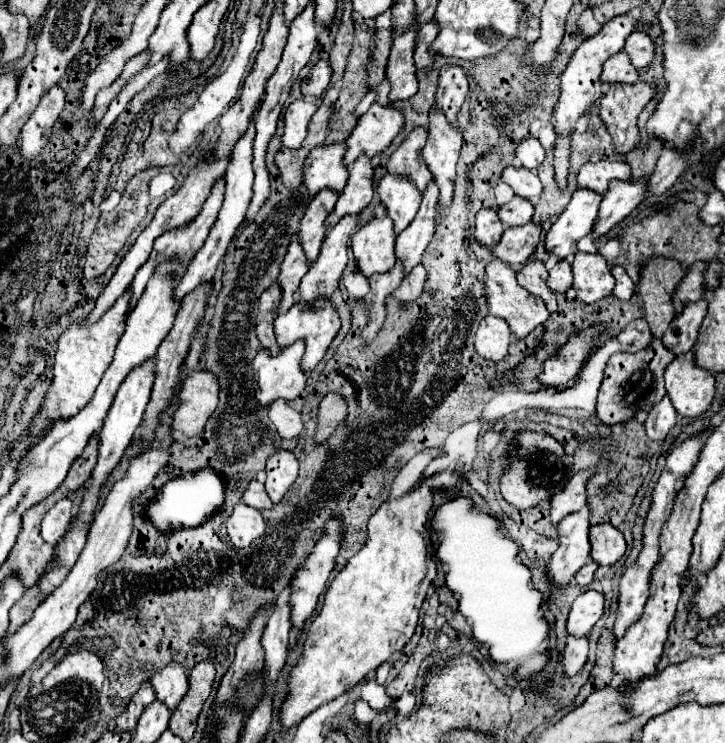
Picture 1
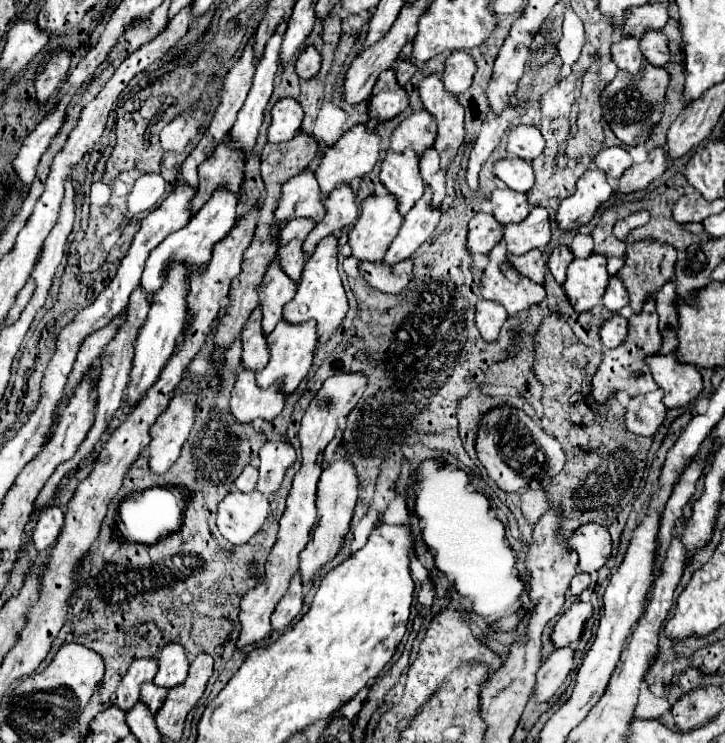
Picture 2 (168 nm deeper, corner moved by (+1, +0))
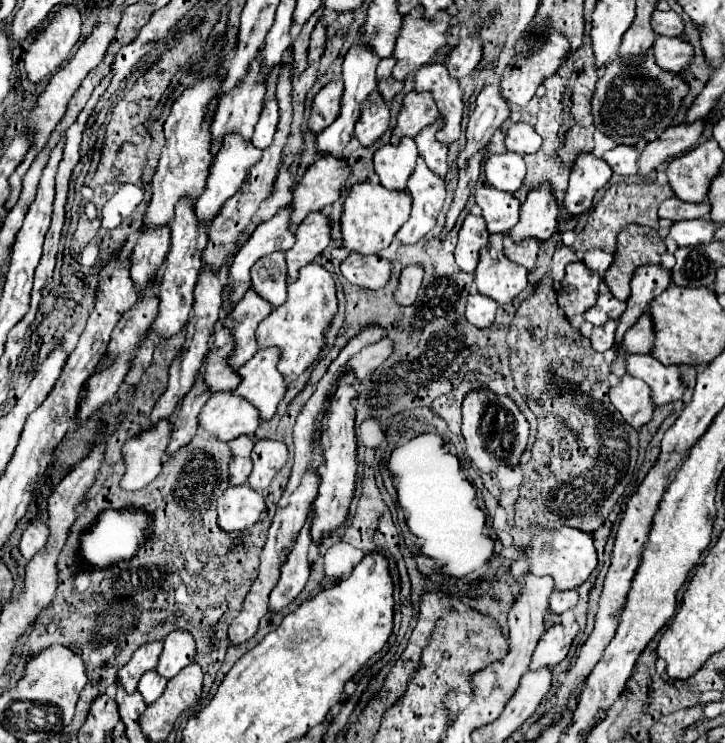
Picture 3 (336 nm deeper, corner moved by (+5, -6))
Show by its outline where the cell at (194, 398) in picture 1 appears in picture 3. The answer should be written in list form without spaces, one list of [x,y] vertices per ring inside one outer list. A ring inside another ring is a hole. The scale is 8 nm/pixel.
[[[162,420],[152,430],[122,444],[122,458],[126,464],[126,472],[120,480],[122,490],[142,490],[156,478],[166,454],[166,442],[170,440],[170,426],[170,422]]]

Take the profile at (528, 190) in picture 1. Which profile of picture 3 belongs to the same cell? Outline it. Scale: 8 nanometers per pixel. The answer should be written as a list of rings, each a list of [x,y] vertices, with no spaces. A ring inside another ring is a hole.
[[[516,152],[494,154],[484,164],[486,180],[504,192],[516,192],[524,180],[524,160]]]

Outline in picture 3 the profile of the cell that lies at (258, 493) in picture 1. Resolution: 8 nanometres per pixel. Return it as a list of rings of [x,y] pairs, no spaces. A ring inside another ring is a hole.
[[[232,456],[230,464],[228,464],[228,472],[230,472],[230,486],[238,486],[244,484],[248,474],[250,474],[250,466],[252,460],[250,458],[242,458],[242,456]]]

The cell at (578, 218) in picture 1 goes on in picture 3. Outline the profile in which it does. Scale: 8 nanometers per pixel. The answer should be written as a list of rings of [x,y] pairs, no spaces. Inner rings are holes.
[[[582,152],[574,160],[570,172],[570,184],[566,188],[564,208],[568,214],[584,214],[594,200],[598,188],[606,186],[612,176],[612,168],[594,152]]]

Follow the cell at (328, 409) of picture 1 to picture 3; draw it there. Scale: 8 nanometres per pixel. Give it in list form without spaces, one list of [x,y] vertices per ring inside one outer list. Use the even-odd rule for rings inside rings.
[[[382,338],[380,342],[368,344],[368,346],[362,348],[354,358],[350,358],[350,362],[346,364],[346,370],[352,368],[354,374],[358,374],[358,380],[364,380],[364,378],[368,378],[390,354],[392,354],[392,340],[390,340],[390,338]]]

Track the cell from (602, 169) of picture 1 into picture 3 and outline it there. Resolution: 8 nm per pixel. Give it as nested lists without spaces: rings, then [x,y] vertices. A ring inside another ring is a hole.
[[[620,144],[612,150],[608,150],[602,158],[612,166],[612,170],[616,174],[622,174],[622,176],[638,174],[638,150],[636,150],[636,146]]]

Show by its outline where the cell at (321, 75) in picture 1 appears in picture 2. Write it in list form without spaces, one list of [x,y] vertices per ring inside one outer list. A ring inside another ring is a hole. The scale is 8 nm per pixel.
[[[308,46],[304,52],[300,52],[296,60],[296,74],[302,80],[310,80],[320,72],[320,66],[322,66],[322,56],[314,46]]]

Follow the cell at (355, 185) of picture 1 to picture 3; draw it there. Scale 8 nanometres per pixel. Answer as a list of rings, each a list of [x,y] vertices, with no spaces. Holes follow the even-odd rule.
[[[322,212],[308,214],[302,224],[296,228],[296,244],[286,252],[288,278],[298,278],[298,270],[310,262],[314,262],[330,242],[330,224],[328,216]]]

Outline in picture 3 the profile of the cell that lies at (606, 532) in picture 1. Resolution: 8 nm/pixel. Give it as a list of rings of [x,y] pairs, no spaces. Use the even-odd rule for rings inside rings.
[[[532,522],[530,524],[530,544],[524,546],[520,558],[510,564],[510,568],[506,570],[504,576],[506,576],[506,584],[514,584],[514,582],[520,584],[520,580],[528,572],[532,572],[534,576],[552,576],[554,590],[566,590],[566,592],[554,592],[550,596],[550,612],[562,614],[576,606],[578,592],[574,588],[578,588],[580,584],[584,584],[588,580],[588,576],[592,574],[596,564],[598,564],[598,560],[596,560],[594,540],[586,532],[582,532],[578,528],[570,528],[570,526],[562,526],[556,530],[544,530]]]

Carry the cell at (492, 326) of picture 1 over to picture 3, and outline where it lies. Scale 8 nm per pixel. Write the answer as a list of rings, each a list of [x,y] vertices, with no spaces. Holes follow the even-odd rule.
[[[472,292],[466,302],[466,320],[476,328],[488,328],[494,322],[498,304],[478,292]]]

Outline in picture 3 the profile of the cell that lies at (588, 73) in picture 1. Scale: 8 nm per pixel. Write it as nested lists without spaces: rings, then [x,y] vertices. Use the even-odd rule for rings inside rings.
[[[654,12],[654,32],[662,34],[662,36],[682,36],[684,34],[684,22],[676,12]]]

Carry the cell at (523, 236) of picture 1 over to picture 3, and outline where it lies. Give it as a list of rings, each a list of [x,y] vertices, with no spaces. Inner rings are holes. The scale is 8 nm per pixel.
[[[548,182],[532,188],[526,196],[526,202],[520,206],[520,220],[510,230],[514,242],[526,238],[548,240],[556,232],[558,224],[558,202],[554,190]]]

